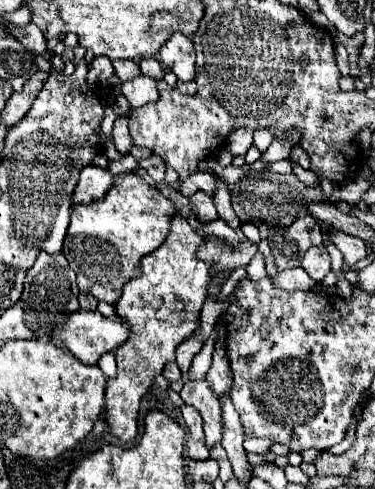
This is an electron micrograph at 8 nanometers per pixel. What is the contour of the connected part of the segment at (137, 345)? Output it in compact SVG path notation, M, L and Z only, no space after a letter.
M190 210L176 212L170 224L170 234L164 244L146 254L140 262L142 276L132 278L122 298L116 302L116 312L130 322L132 334L128 342L116 350L118 374L106 384L106 422L114 436L130 442L136 436L136 418L140 400L152 386L154 378L162 374L162 368L172 362L180 342L190 338L200 328L200 310L212 284L212 266L196 258L204 238L188 222Z

